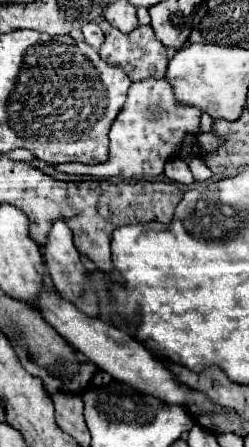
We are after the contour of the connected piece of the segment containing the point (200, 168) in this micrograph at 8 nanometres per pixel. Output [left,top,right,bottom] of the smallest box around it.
[189,158,213,182]

